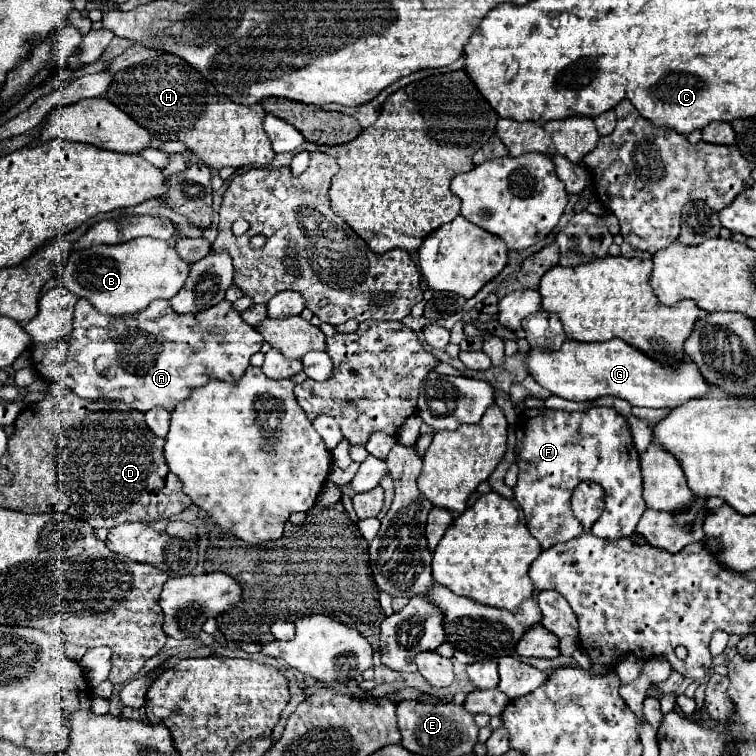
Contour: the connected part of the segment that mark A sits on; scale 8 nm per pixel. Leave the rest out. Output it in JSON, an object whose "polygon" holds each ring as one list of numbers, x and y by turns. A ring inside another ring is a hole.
{"polygon":[[80,299,74,311,74,329,66,341,32,345,32,363,40,377,50,377,68,385,78,397,86,399,118,400,138,411,152,407,174,409,180,401,188,399,190,391,210,379,236,381,250,365,250,357,260,351,262,335,244,323,242,315,230,301,222,301,208,311,196,315,178,315,170,309,168,301,152,301,152,307,140,311,134,317,110,317,92,307,86,299]]}

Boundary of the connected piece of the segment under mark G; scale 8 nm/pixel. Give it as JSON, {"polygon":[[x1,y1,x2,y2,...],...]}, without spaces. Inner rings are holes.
{"polygon":[[566,339,558,351,546,351,540,347,530,347,526,355,526,371,536,383,546,387,552,395,570,401,594,401,598,397,620,397,634,407,678,407,694,397,704,397,710,387,696,365,680,363,680,367,660,367,642,351,632,349,622,339,612,339,604,343,580,343]]}

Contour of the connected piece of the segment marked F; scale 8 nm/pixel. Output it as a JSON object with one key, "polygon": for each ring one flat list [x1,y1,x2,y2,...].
{"polygon":[[592,407,582,413,564,413,554,409,526,409,516,425,516,463,518,483,514,487,516,501,520,503,530,533,540,541,542,549,550,549,556,543,566,543,582,533,582,523,570,509,570,497,576,485,582,481,594,481,606,491,606,505,600,519,594,523,592,533,604,539,630,537,646,503,642,499,642,477,640,477,640,455,634,447,632,433,624,415,612,407]]}

